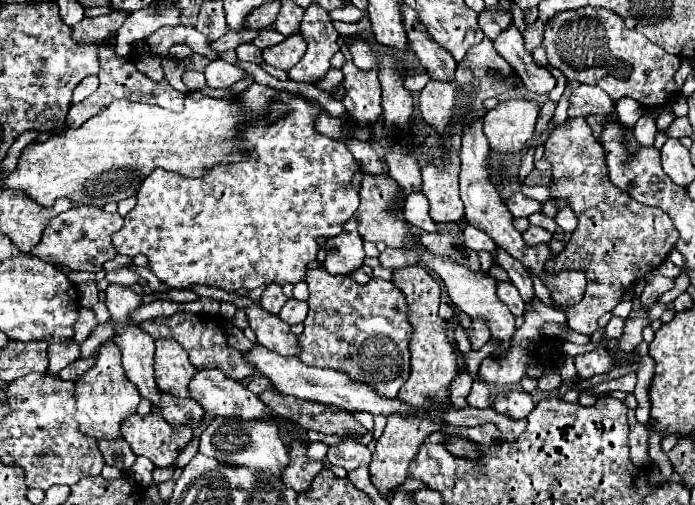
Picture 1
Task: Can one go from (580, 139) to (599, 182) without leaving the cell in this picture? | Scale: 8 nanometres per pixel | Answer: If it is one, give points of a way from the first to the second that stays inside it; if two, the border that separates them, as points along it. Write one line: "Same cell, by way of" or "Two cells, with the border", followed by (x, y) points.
Same cell, by way of (596, 164), (599, 176)

